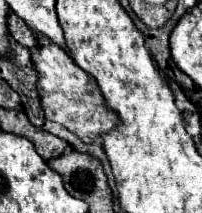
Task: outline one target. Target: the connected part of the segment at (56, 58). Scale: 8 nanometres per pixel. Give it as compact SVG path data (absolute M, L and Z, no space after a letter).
M38 36L38 42L40 48L32 52L32 60L40 74L38 90L42 96L42 108L46 118L62 124L64 128L74 132L82 142L92 142L92 138L98 138L100 134L120 126L118 114L104 104L96 80L90 74L86 74L82 68L78 68L74 60L66 52L62 52L60 46L50 42L46 36Z

